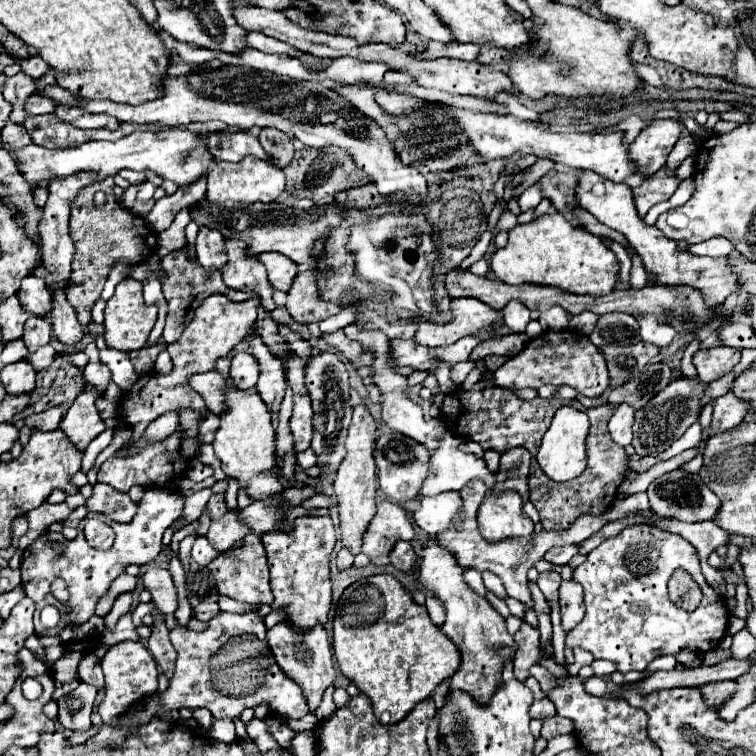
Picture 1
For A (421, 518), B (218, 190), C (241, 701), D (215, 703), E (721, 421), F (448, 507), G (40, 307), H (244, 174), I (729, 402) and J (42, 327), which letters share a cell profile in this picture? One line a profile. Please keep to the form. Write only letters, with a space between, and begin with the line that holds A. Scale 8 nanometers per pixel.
A F
B H
C D
E I
G
J

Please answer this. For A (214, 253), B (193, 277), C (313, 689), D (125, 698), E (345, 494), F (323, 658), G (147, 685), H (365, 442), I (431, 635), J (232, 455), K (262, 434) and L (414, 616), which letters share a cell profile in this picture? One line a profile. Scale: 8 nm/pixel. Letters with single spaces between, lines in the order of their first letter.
A
B
C F
D G
E H
I L
J K

